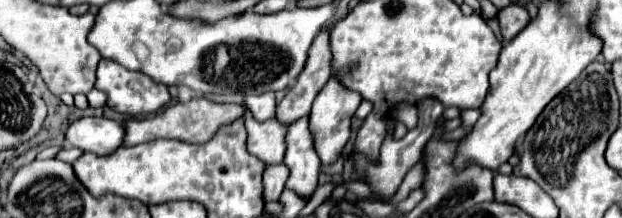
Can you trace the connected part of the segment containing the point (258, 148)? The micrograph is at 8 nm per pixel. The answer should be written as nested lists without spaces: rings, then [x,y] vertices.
[[[248,115],[244,119],[244,127],[248,133],[246,149],[250,155],[258,157],[266,165],[282,163],[282,159],[284,159],[284,133],[286,133],[284,125],[280,125],[276,119],[260,123],[252,115]]]

